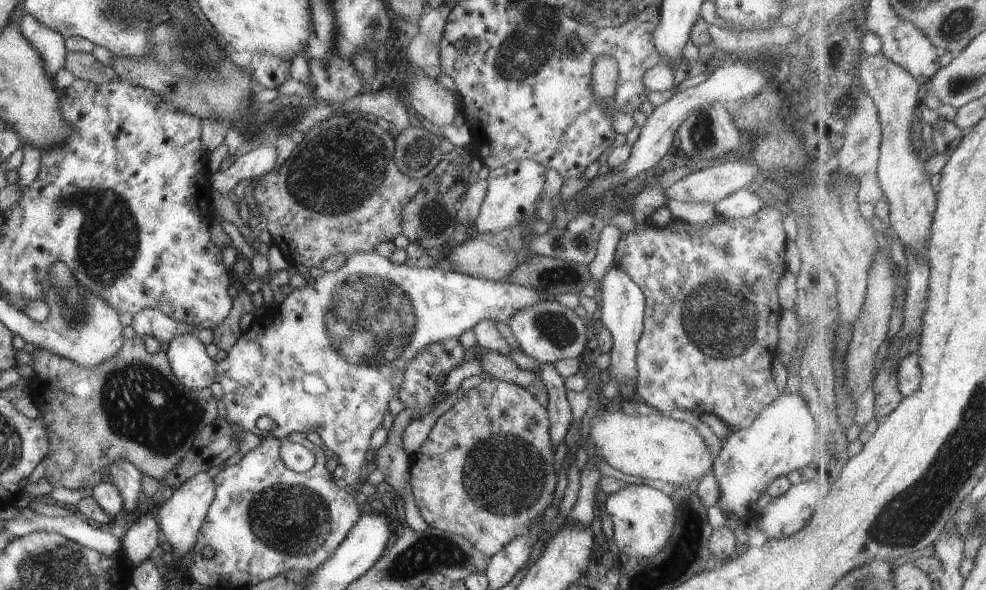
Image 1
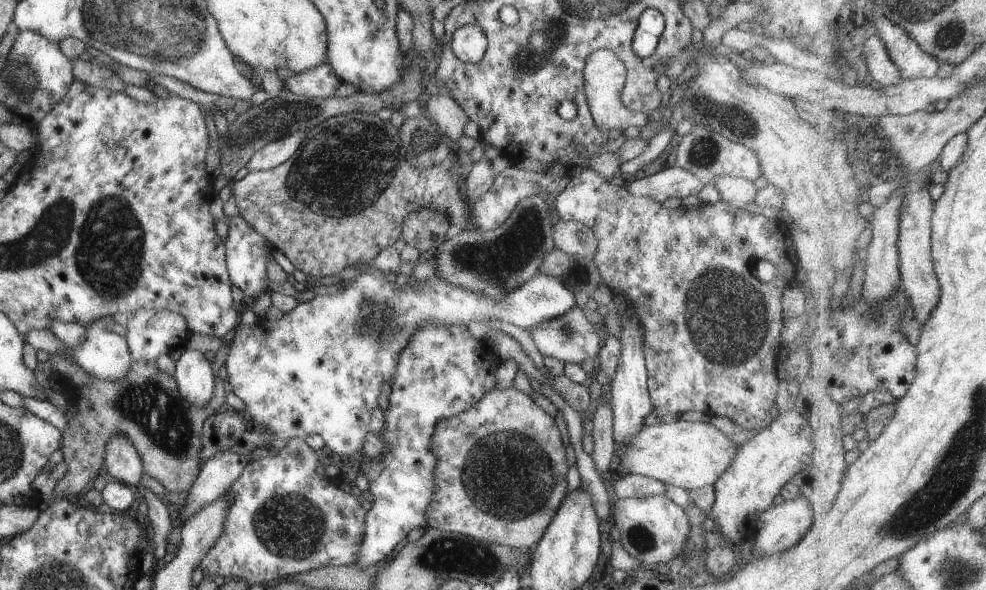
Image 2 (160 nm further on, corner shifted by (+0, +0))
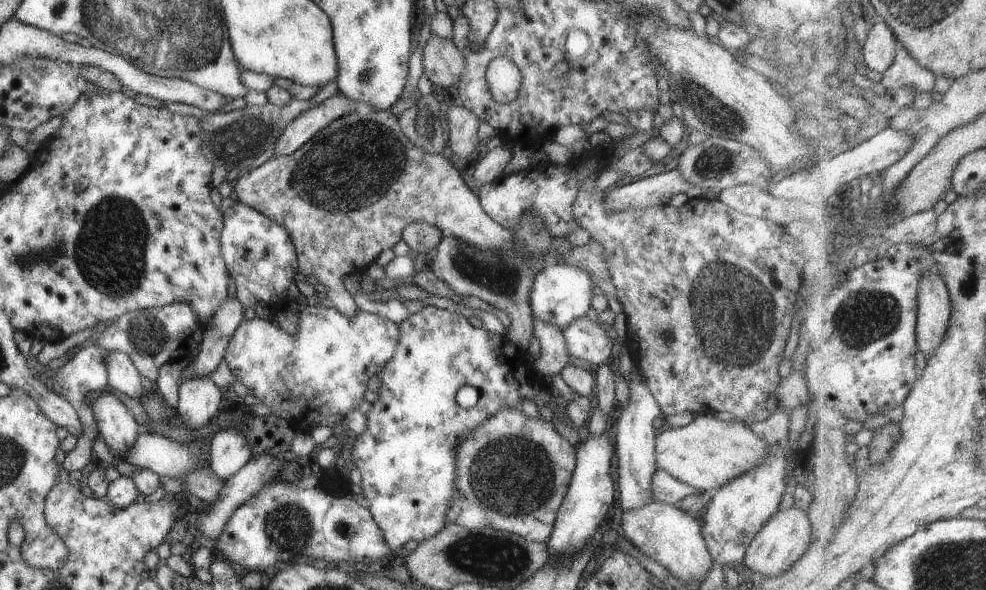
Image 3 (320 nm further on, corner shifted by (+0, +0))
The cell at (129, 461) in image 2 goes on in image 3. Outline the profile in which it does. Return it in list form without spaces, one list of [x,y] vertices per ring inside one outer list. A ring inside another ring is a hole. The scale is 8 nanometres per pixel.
[[[104,390],[90,405],[96,420],[97,434],[104,439],[109,452],[113,454],[114,462],[124,460],[141,430],[131,411],[117,397]]]

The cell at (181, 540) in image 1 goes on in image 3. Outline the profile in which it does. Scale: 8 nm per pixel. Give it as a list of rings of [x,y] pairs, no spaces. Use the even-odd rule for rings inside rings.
[[[221,427],[210,441],[209,456],[208,467],[224,481],[239,470],[253,454],[237,427]]]

